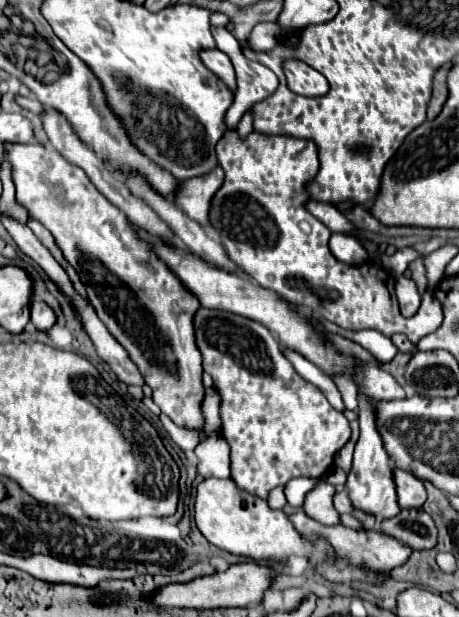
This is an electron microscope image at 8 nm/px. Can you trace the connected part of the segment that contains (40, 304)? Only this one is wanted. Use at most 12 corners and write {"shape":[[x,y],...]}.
{"shape":[[31,301],[31,323],[49,331],[57,315],[45,301]]}

